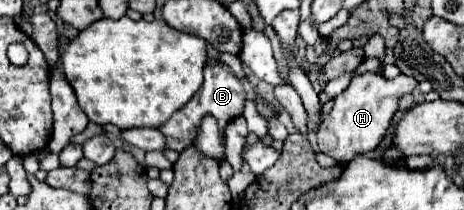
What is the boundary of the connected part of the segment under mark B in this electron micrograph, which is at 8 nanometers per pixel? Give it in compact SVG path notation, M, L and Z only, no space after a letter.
M209 63L205 65L203 69L205 73L205 81L201 85L201 89L179 109L175 111L175 115L171 115L171 119L167 123L163 123L163 127L157 127L165 139L167 139L167 147L165 149L171 149L171 151L185 151L187 147L193 145L197 133L199 133L199 127L201 127L201 119L211 115L217 119L217 125L219 125L219 131L225 133L225 127L243 115L243 107L245 107L245 99L247 99L247 93L241 85L241 81L235 77L235 73L231 69L225 69L221 67L219 63Z

